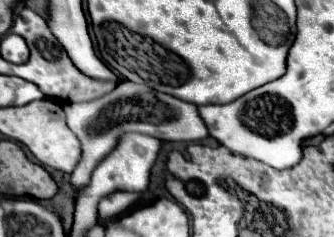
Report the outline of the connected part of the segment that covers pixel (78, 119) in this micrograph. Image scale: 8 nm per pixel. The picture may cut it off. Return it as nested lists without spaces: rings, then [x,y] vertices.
[[[131,81],[119,83],[111,93],[107,93],[107,97],[77,105],[69,103],[63,109],[67,113],[67,125],[73,129],[73,133],[77,133],[83,145],[83,157],[77,169],[71,173],[71,187],[75,197],[81,193],[81,189],[85,189],[85,185],[89,185],[95,165],[115,149],[121,133],[125,131],[153,135],[161,141],[201,141],[209,137],[209,129],[203,123],[197,105]]]

